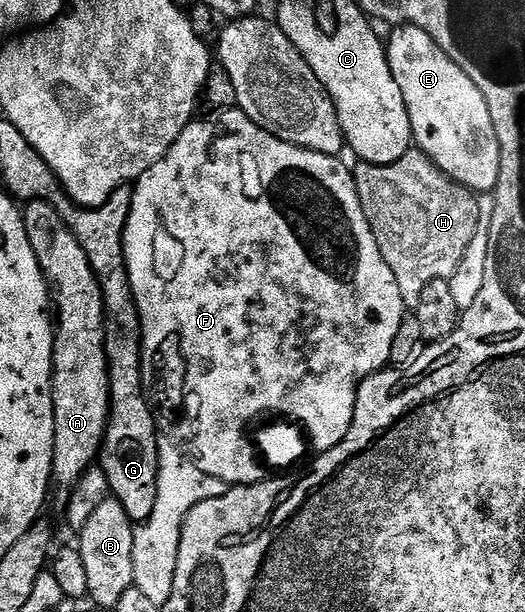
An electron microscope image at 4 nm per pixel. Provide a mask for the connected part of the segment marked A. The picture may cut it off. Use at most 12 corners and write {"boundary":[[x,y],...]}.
{"boundary":[[45,202],[24,227],[54,299],[52,481],[99,459],[104,293]]}

